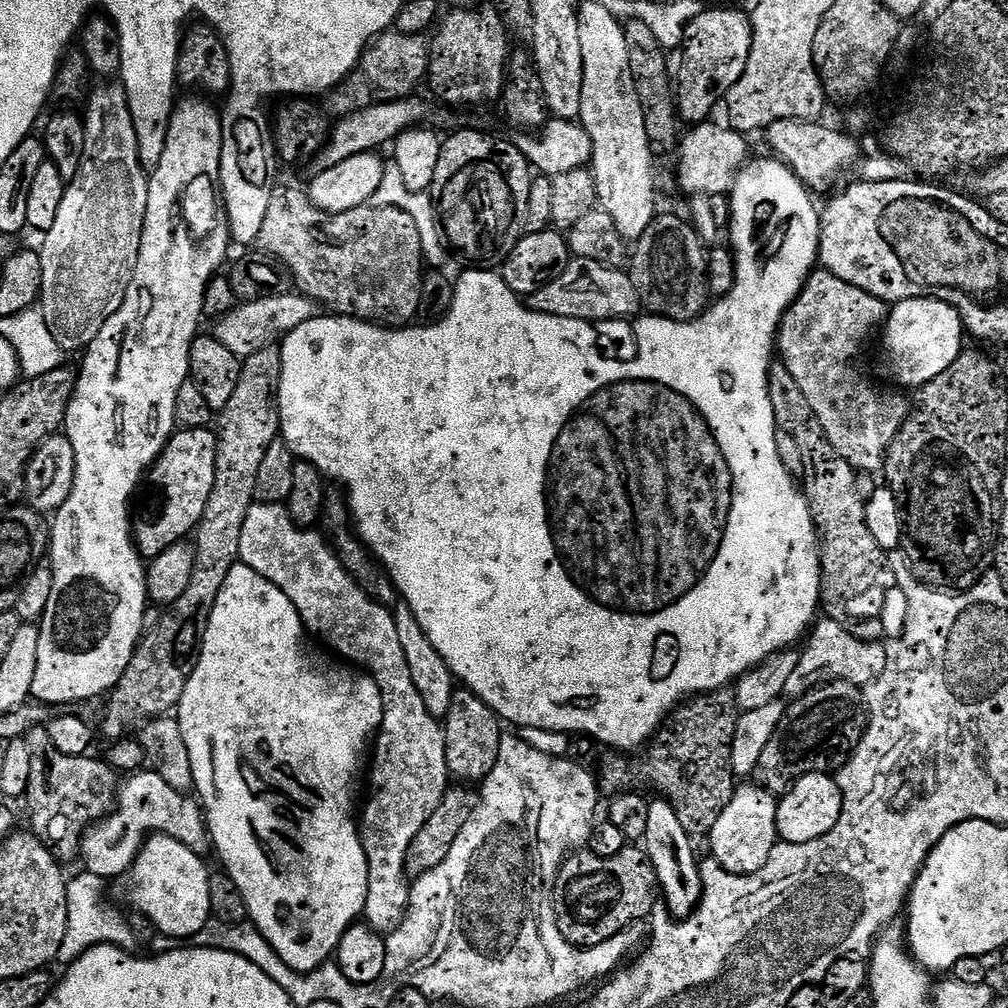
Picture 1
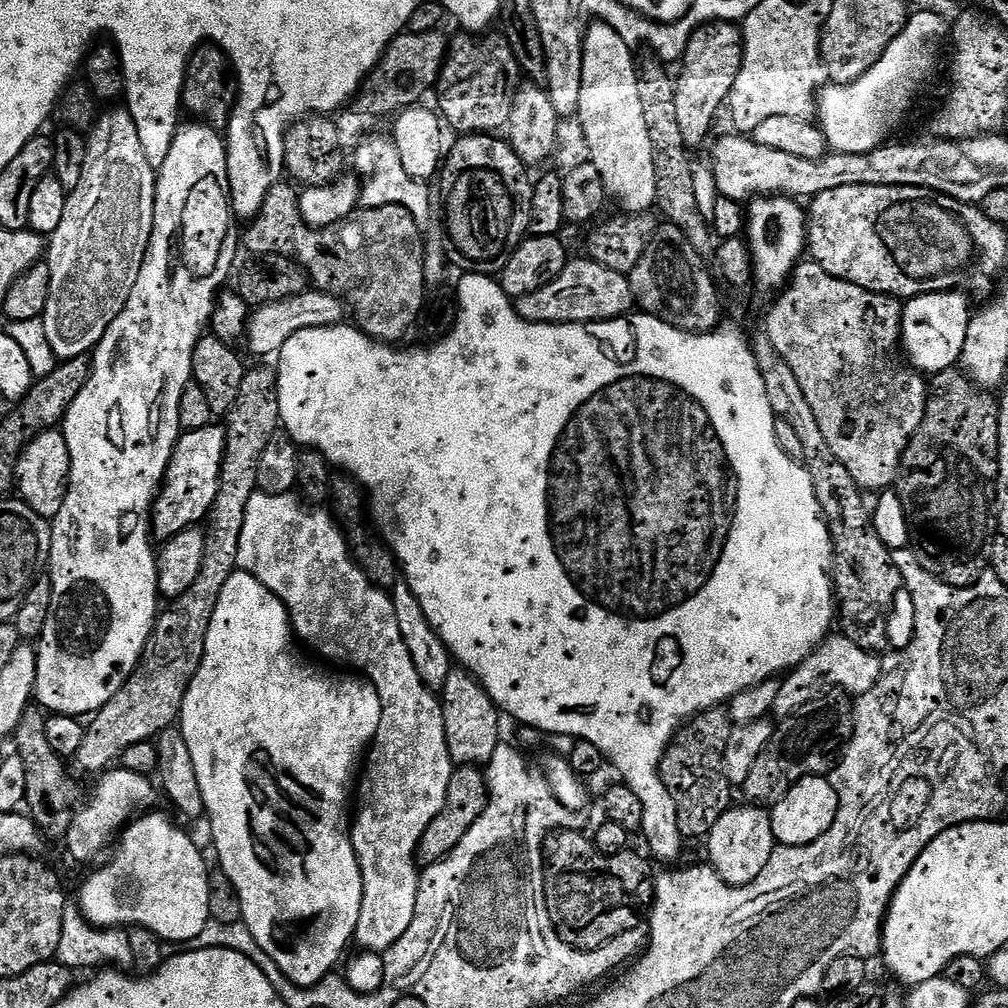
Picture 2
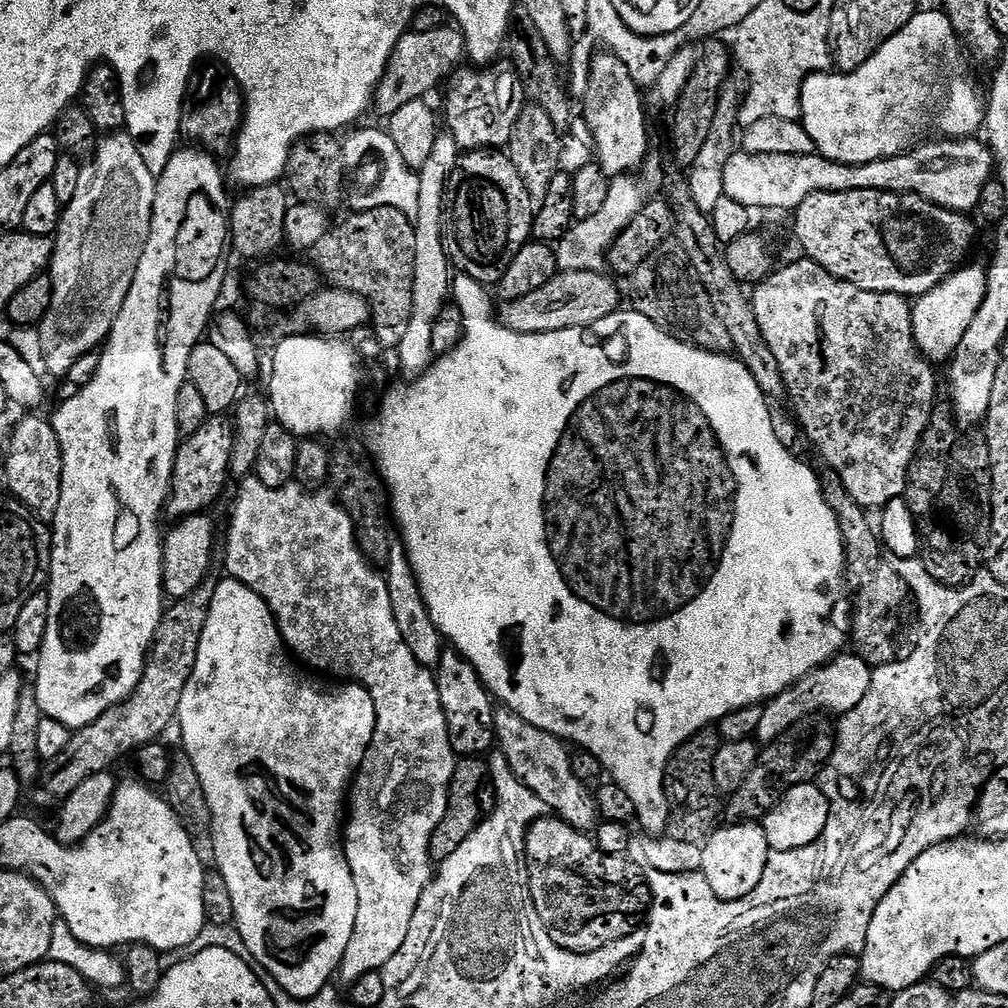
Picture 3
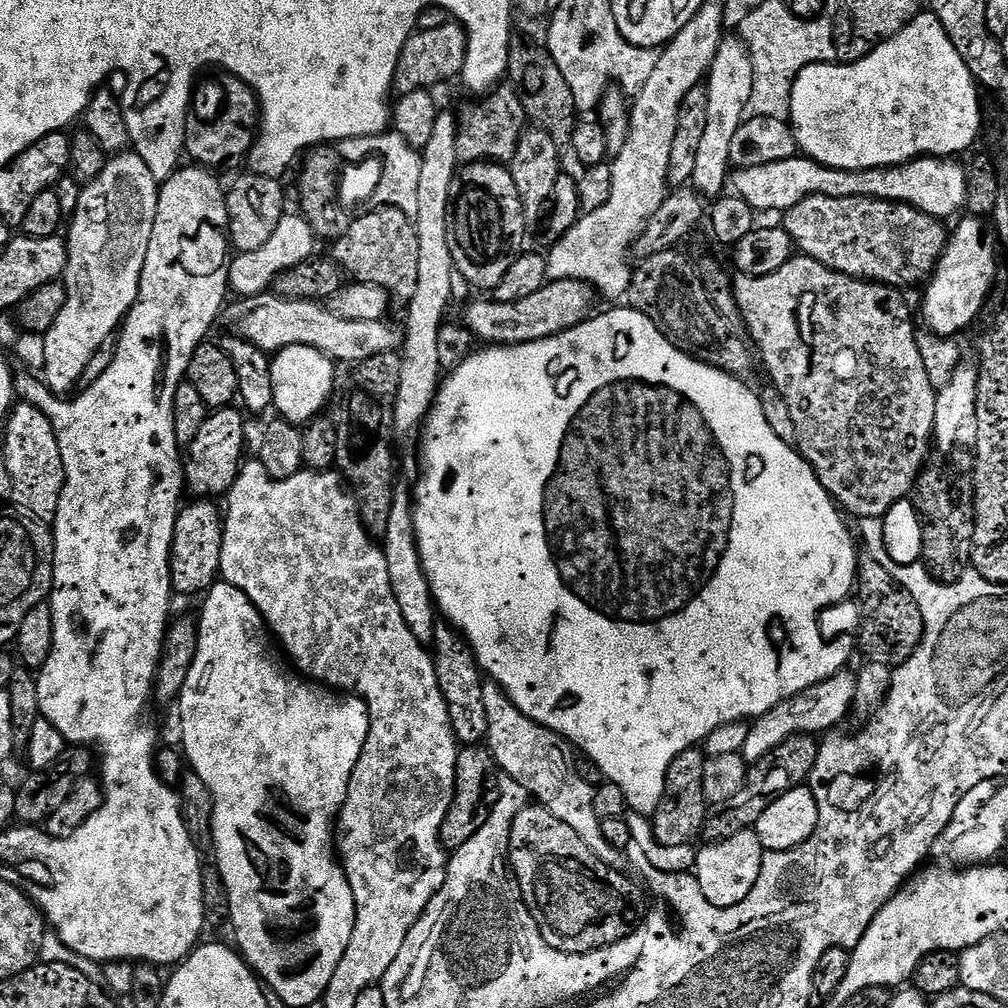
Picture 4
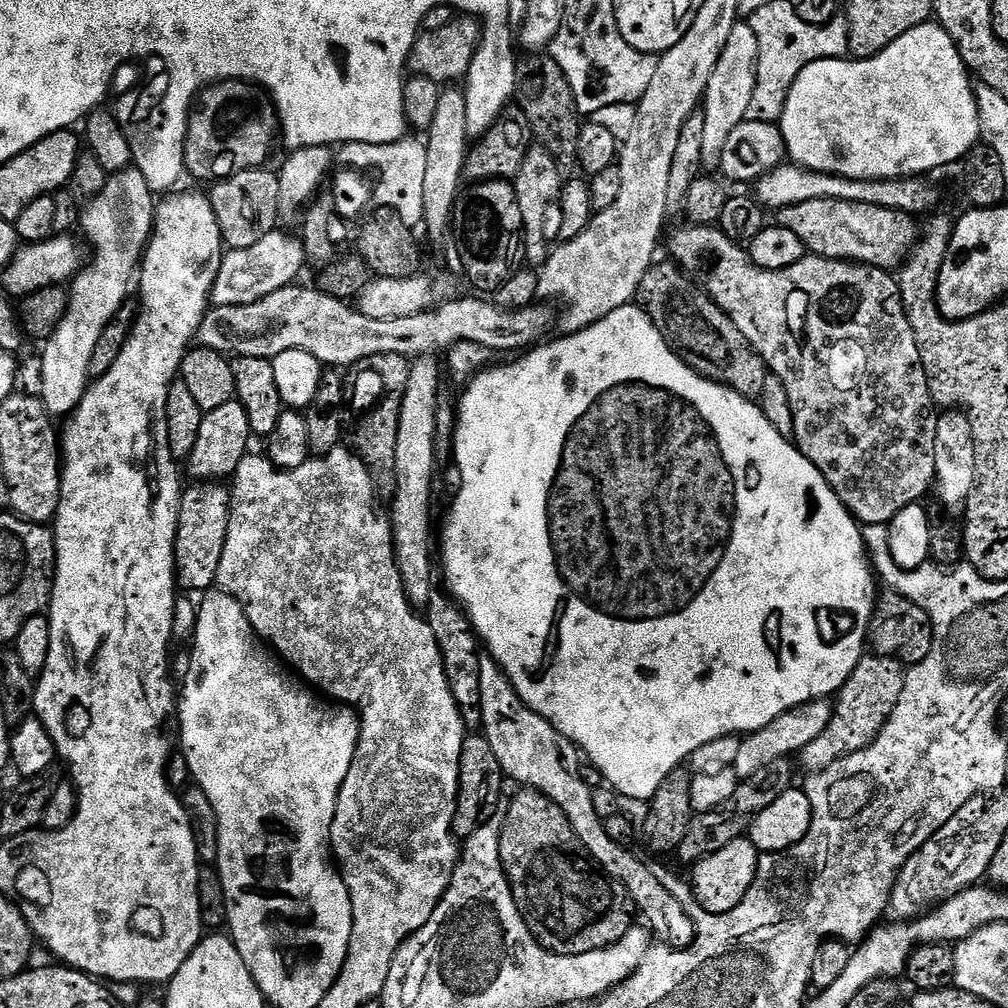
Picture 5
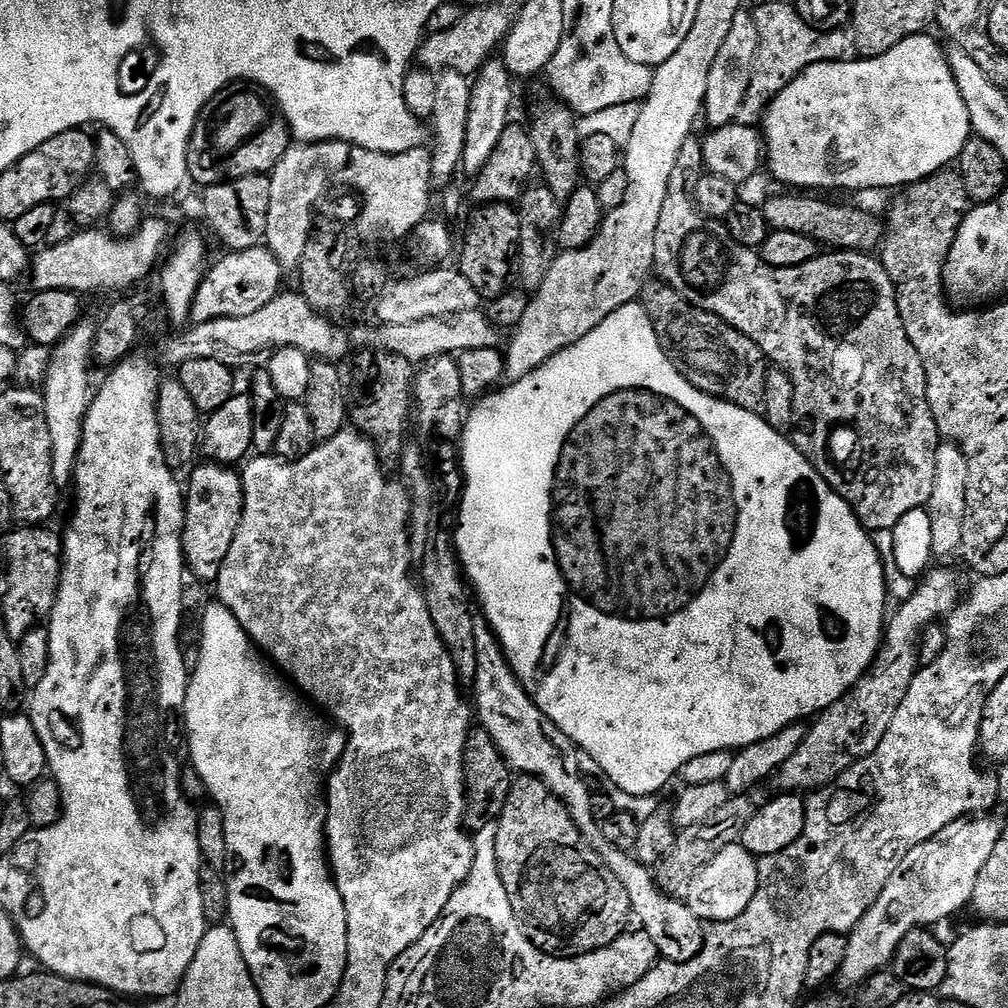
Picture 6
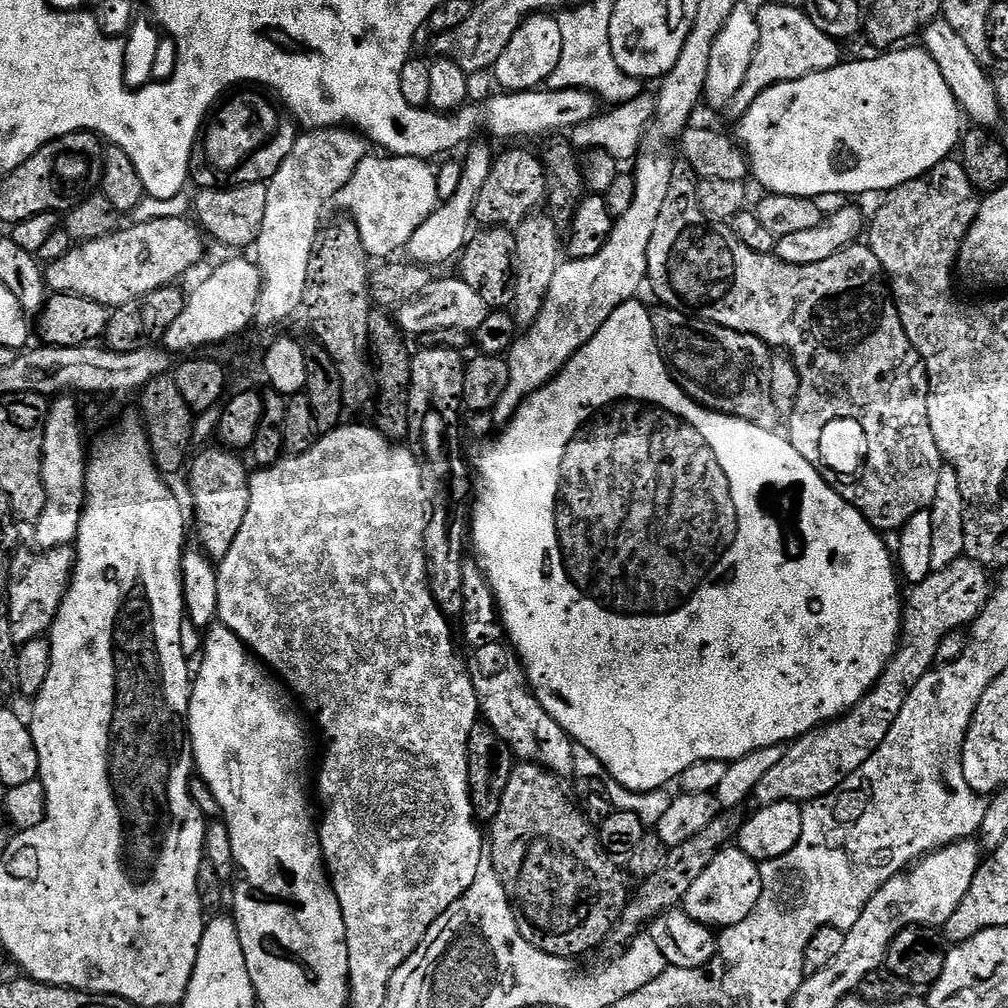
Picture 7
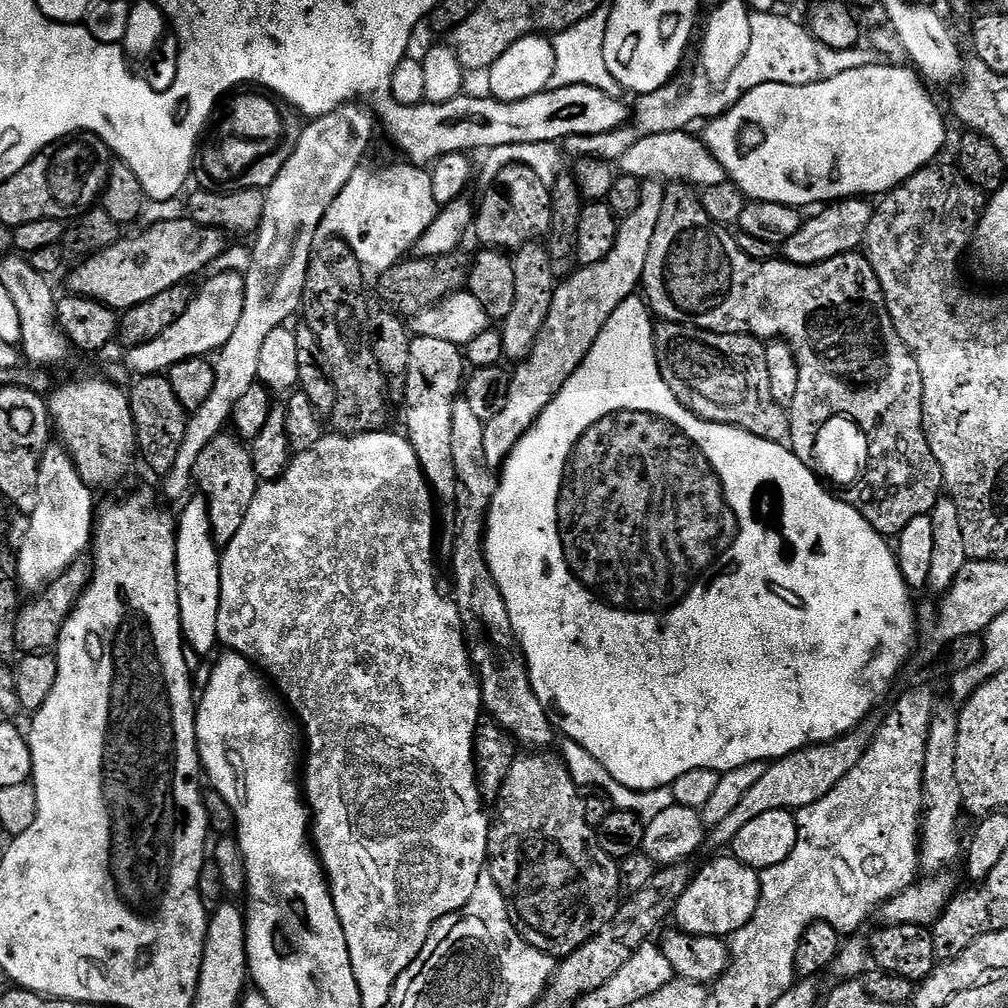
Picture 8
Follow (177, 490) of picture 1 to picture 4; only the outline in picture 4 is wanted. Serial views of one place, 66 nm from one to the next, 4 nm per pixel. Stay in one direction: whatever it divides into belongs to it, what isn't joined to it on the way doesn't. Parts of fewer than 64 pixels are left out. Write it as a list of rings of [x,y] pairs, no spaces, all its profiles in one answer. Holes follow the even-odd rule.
[[[229,406],[209,411],[206,422],[202,422],[202,430],[198,430],[198,435],[194,438],[194,442],[190,442],[186,446],[186,459],[182,464],[184,482],[187,491],[189,493],[193,492],[191,494],[193,497],[223,497],[234,486],[236,475],[240,473],[242,461],[245,459],[245,413],[239,407],[237,408],[236,406]]]

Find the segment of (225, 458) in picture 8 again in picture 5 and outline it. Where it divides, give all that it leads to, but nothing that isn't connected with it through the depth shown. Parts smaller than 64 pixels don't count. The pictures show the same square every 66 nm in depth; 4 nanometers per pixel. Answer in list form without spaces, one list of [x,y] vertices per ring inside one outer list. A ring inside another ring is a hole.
[[[192,482],[180,493],[180,509],[176,523],[176,582],[188,592],[204,594],[216,584],[218,566],[222,566],[222,550],[226,550],[226,534],[232,517],[232,494],[220,482]]]

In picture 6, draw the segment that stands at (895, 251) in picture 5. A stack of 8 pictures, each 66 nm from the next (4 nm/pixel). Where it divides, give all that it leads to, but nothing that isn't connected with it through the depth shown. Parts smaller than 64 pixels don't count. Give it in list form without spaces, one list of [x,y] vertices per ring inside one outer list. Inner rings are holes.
[[[788,194],[776,196],[773,200],[763,201],[764,217],[773,232],[790,230],[790,234],[802,234],[815,240],[817,245],[832,250],[851,250],[862,252],[872,250],[882,239],[881,221],[876,221],[868,212],[860,208],[847,208],[844,204],[831,204],[828,200],[819,200],[816,194]]]

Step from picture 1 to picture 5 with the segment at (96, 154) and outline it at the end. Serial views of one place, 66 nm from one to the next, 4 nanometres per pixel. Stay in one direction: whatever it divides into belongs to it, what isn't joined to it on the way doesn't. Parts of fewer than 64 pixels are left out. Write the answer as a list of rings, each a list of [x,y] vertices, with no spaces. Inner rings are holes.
[[[135,166],[114,172],[109,175],[106,186],[98,195],[87,201],[80,217],[79,227],[84,228],[83,239],[92,243],[92,256],[90,252],[90,263],[81,267],[70,284],[70,295],[68,298],[68,309],[62,318],[62,322],[54,330],[49,340],[43,341],[44,353],[40,356],[40,389],[39,395],[44,401],[44,408],[48,415],[53,418],[67,418],[75,412],[77,406],[82,402],[84,393],[90,387],[90,358],[94,354],[94,346],[98,346],[98,338],[102,330],[110,326],[114,314],[118,312],[123,304],[129,303],[128,291],[133,291],[134,281],[138,276],[138,269],[144,258],[144,250],[148,241],[152,239],[152,226],[157,201],[154,199],[152,187],[146,182],[146,178]]]

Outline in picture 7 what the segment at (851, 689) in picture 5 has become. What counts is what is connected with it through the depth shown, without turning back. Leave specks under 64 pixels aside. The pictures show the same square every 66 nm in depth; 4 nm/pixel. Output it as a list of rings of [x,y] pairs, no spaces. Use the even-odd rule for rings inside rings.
[[[961,558],[950,562],[950,566],[946,566],[946,570],[933,571],[922,582],[911,585],[912,593],[909,596],[907,593],[902,604],[900,647],[896,649],[892,661],[884,667],[884,673],[880,675],[878,682],[853,708],[848,709],[839,718],[830,720],[827,724],[821,724],[820,727],[801,736],[800,739],[791,741],[784,748],[779,762],[763,776],[762,782],[758,782],[754,793],[754,800],[757,800],[755,803],[759,807],[765,808],[774,802],[786,801],[803,805],[809,800],[817,800],[830,794],[838,786],[842,786],[842,782],[846,778],[850,778],[850,774],[854,774],[854,770],[858,770],[858,766],[862,766],[862,762],[871,758],[874,750],[878,750],[878,746],[882,746],[886,734],[890,734],[890,726],[894,726],[894,718],[898,718],[898,710],[902,710],[910,690],[914,690],[916,683],[932,671],[936,650],[941,641],[953,633],[959,633],[963,629],[963,624],[964,627],[972,625],[980,611],[988,604],[988,599],[992,597],[994,591],[993,581],[988,581],[988,576],[990,576],[989,569],[985,568],[983,564]]]

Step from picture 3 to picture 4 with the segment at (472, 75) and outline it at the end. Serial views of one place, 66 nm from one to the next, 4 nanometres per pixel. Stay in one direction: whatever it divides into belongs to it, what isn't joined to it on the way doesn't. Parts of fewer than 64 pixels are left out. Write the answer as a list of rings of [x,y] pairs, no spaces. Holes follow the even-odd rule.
[[[500,86],[491,94],[459,109],[456,126],[456,158],[461,165],[481,162],[510,162],[526,130],[526,117],[520,95],[511,86]]]

